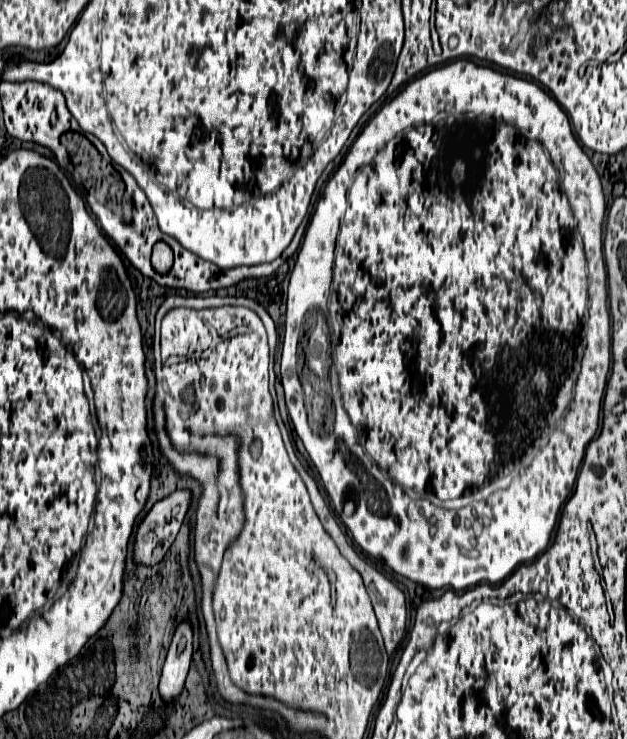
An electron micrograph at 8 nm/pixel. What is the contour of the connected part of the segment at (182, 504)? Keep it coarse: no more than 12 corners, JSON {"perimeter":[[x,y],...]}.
{"perimeter":[[177,489],[155,503],[135,535],[135,563],[157,565],[191,505]]}

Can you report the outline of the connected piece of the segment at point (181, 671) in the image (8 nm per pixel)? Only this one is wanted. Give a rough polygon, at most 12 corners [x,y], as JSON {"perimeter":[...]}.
{"perimeter":[[193,627],[175,635],[159,683],[163,701],[181,693],[193,655]]}

